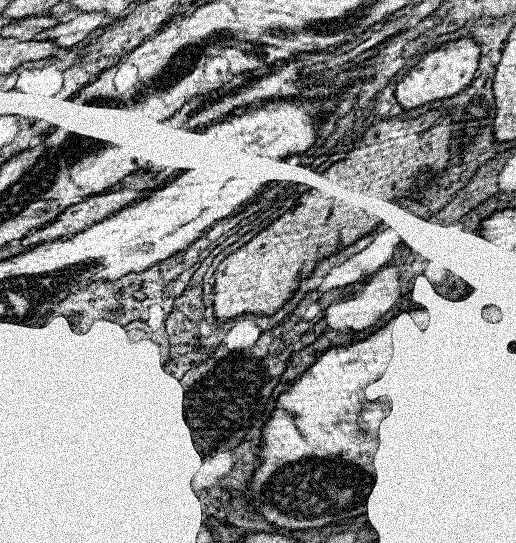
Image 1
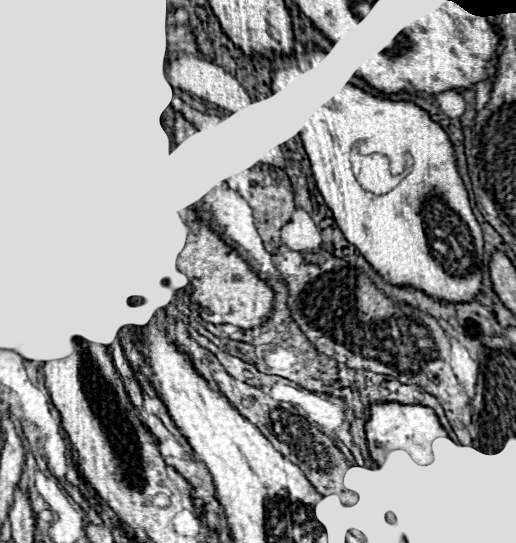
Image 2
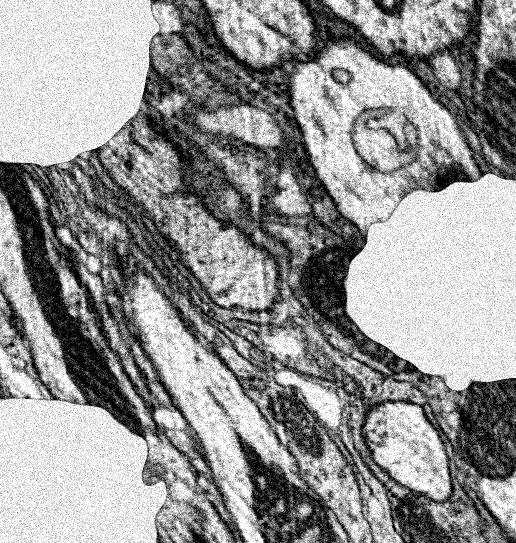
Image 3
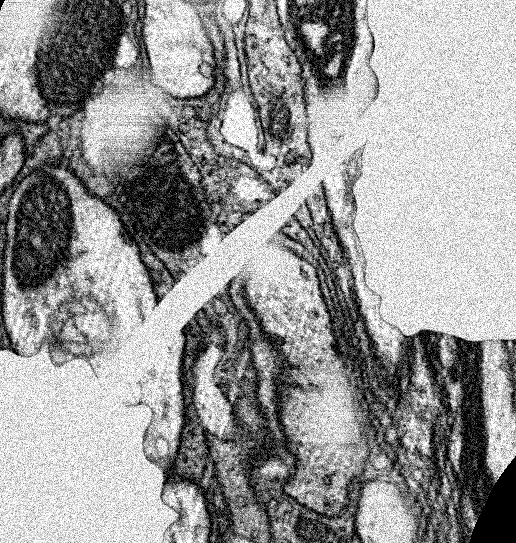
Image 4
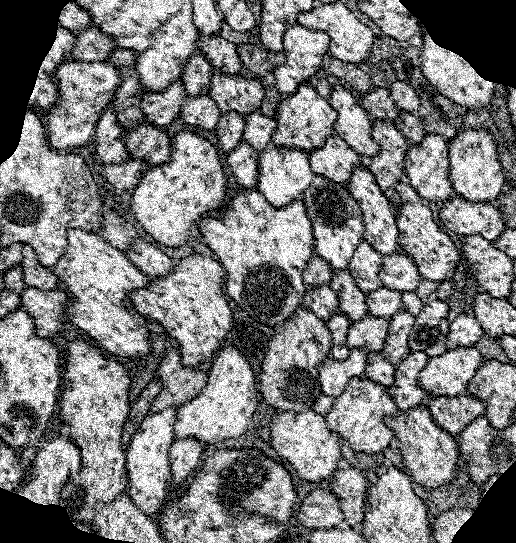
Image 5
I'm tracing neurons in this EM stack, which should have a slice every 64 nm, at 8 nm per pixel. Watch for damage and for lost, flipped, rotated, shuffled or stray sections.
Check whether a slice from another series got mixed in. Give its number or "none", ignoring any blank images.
5

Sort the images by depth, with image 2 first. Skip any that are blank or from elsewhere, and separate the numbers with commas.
2, 3, 4, 1

